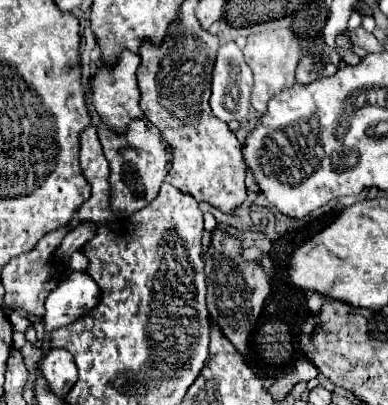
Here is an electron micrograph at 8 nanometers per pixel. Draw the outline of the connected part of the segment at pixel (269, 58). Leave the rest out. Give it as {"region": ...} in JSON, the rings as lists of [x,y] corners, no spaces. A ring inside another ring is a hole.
{"region":[[[285,16],[280,20],[256,24],[253,28],[257,28],[252,36],[248,36],[248,44],[244,48],[244,56],[246,56],[246,64],[252,68],[254,72],[254,88],[252,88],[252,106],[264,114],[266,112],[266,104],[270,98],[278,96],[278,92],[292,88],[294,84],[294,70],[300,62],[300,42],[294,36],[291,30],[292,16]]]}

